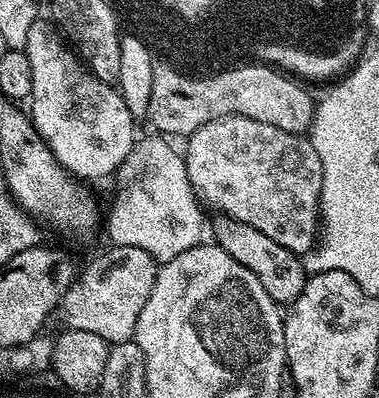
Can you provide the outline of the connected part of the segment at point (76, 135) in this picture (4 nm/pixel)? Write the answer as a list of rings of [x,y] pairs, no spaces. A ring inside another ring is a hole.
[[[44,17],[36,18],[26,33],[26,45],[23,47],[30,57],[32,70],[32,126],[40,134],[41,141],[47,145],[50,153],[54,153],[56,160],[77,179],[89,181],[88,179],[104,179],[107,175],[115,176],[138,138],[138,132],[132,128],[132,114],[126,109],[126,101],[120,96],[119,90],[113,84],[98,81],[98,77],[91,75],[76,52],[62,38],[59,30],[49,20],[48,23]]]

